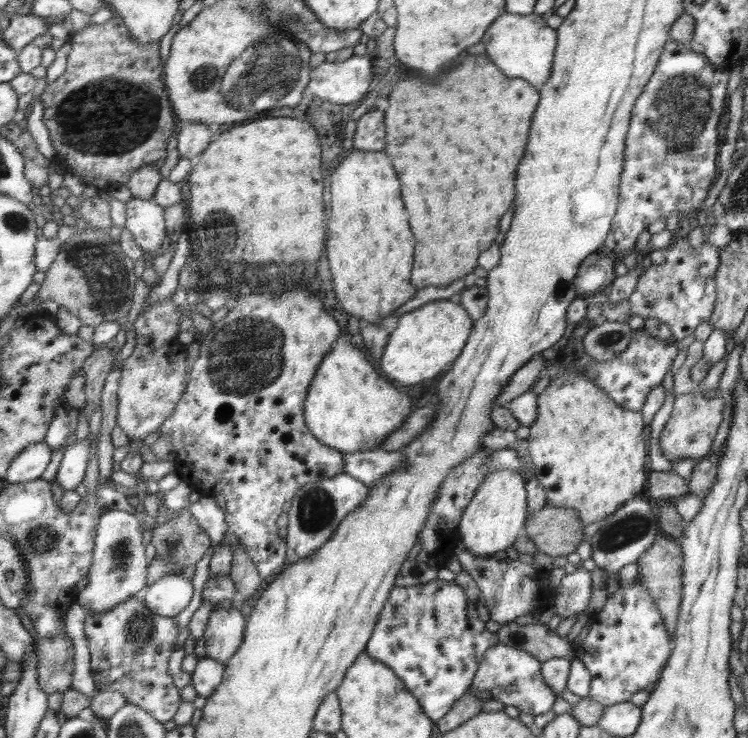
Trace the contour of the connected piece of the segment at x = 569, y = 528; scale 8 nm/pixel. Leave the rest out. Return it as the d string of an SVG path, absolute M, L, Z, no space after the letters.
M550 504L540 512L528 515L525 522L526 536L534 542L536 550L561 560L587 539L582 533L583 528L577 510Z

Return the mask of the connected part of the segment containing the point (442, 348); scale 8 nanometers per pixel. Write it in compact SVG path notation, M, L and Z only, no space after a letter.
M446 299L425 304L412 312L402 314L402 316L398 317L398 326L390 334L388 346L386 346L386 350L381 356L382 362L380 364L382 364L382 370L388 376L400 380L402 384L416 384L416 382L424 382L428 378L434 378L448 364L452 364L460 356L460 352L464 352L462 348L464 348L464 344L468 340L472 324L475 324L475 322L470 320L468 313L460 304L454 304L454 299Z

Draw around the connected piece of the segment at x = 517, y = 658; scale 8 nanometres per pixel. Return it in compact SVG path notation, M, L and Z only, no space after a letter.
M498 644L488 649L481 658L472 687L488 691L492 699L503 702L506 706L515 706L521 713L544 714L551 710L557 695L545 684L541 673L541 662L516 646Z

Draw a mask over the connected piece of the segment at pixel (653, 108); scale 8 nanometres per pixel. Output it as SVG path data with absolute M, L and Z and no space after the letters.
M670 40L662 62L658 61L658 74L650 77L650 86L646 94L638 97L638 106L634 107L634 126L629 126L625 139L626 174L622 174L622 210L618 210L618 218L614 218L614 228L604 244L606 250L628 254L636 244L636 238L642 230L648 228L658 218L666 218L672 210L690 212L696 210L700 202L708 196L708 188L716 176L716 126L722 116L726 104L726 86L728 73L714 67L702 53L686 47L680 41Z

